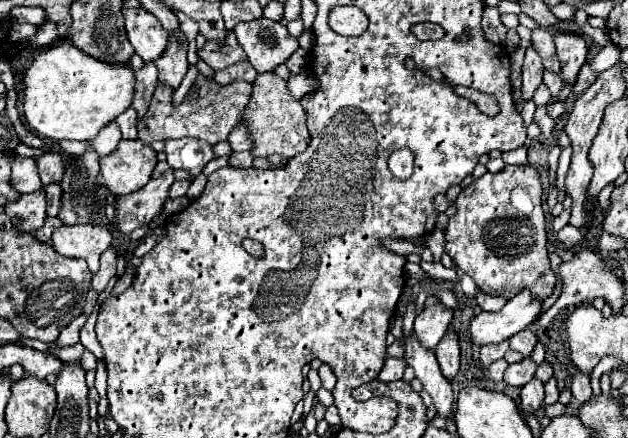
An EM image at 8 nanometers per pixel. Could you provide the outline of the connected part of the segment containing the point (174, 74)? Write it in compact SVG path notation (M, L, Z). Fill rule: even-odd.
M175 30L169 36L167 48L163 56L155 60L155 66L159 70L159 82L171 84L171 88L177 88L187 74L187 36L181 30Z

